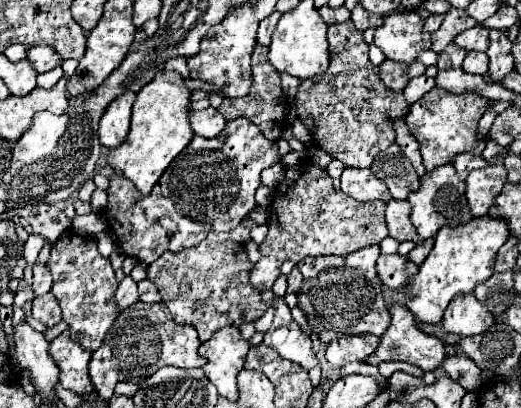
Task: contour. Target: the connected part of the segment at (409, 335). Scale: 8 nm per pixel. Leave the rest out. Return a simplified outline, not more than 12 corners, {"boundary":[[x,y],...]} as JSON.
{"boundary":[[394,304],[392,324],[366,362],[404,360],[434,372],[446,358],[440,338],[414,326]]}

